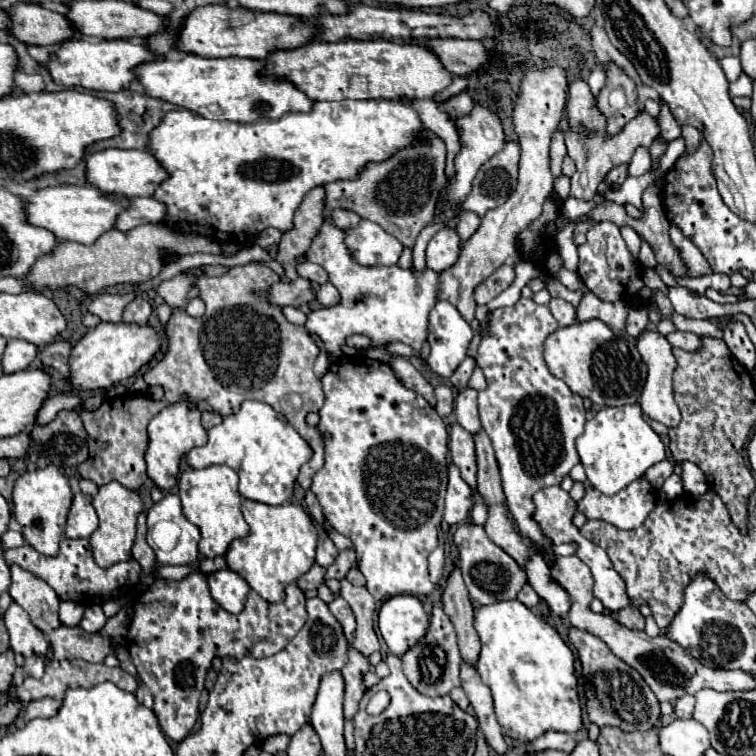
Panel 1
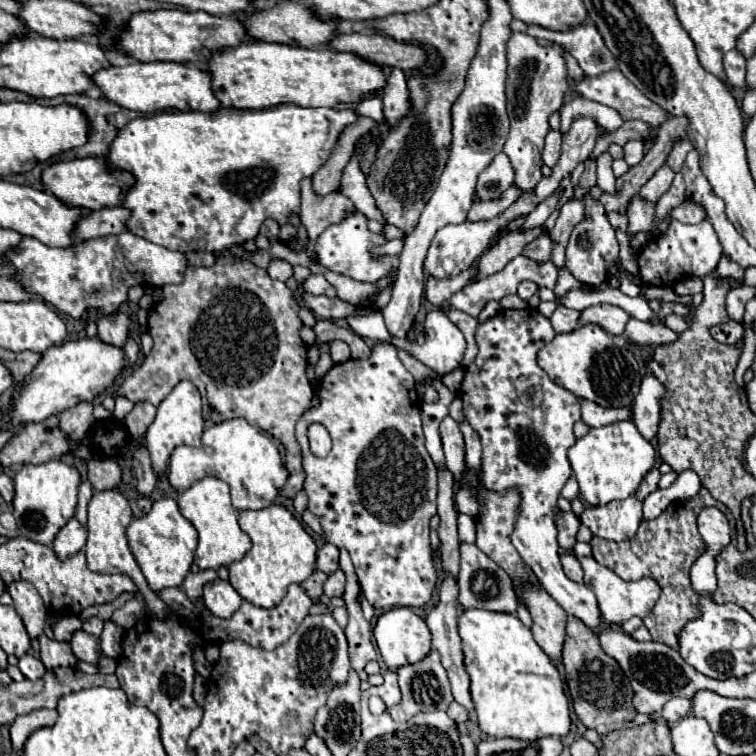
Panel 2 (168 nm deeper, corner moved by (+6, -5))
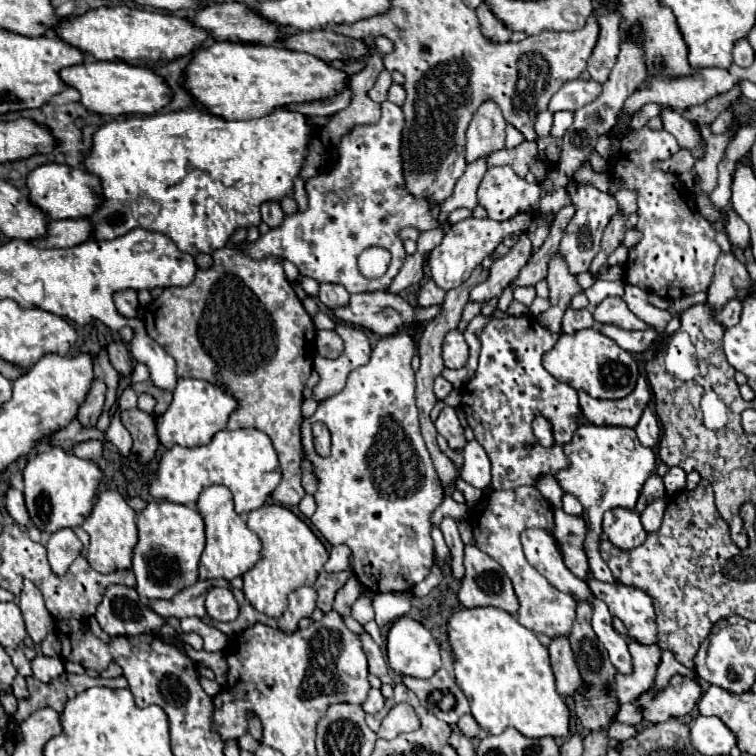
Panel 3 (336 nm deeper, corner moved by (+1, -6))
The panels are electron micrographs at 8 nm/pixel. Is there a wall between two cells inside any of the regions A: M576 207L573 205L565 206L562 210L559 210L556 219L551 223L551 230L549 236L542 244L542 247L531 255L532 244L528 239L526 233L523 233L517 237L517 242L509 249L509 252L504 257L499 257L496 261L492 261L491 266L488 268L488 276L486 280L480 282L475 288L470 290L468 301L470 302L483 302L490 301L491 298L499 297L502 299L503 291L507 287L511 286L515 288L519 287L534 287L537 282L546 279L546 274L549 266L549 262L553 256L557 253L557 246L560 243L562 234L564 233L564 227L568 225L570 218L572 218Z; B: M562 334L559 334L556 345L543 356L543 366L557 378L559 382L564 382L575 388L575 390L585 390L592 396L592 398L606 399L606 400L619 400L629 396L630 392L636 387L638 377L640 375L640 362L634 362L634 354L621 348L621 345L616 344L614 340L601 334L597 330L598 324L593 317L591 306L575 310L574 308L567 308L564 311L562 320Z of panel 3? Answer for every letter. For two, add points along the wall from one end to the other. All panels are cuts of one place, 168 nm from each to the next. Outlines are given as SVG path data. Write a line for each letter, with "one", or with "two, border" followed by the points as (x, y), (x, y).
A: two, border (531, 255), (511, 280), (510, 285)
B: two, border (595, 327), (587, 327), (572, 333), (562, 333)

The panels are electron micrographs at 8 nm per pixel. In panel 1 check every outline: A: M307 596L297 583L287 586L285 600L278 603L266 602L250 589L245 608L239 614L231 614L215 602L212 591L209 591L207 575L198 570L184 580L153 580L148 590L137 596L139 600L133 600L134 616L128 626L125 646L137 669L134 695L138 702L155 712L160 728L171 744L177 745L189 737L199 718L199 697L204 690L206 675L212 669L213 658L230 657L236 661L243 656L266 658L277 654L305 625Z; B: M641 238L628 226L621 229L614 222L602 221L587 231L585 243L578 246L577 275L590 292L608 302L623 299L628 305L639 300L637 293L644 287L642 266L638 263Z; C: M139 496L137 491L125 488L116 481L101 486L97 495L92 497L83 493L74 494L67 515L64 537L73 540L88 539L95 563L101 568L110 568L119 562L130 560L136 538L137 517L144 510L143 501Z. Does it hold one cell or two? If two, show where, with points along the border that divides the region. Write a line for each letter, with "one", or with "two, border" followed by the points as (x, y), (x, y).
A: one
B: two, border (620, 229), (619, 231), (626, 243), (626, 248), (637, 261)
C: two, border (90, 497), (89, 501), (97, 516), (98, 524), (88, 539)

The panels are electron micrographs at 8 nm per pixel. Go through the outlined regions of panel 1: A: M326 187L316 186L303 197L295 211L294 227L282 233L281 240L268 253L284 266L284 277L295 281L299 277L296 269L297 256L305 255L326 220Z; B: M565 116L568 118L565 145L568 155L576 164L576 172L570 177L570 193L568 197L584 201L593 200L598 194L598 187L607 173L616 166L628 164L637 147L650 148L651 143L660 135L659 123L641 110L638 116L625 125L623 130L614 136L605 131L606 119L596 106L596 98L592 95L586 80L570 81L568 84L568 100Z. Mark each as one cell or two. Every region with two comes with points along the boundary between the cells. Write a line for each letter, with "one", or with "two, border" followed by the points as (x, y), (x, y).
A: one
B: one

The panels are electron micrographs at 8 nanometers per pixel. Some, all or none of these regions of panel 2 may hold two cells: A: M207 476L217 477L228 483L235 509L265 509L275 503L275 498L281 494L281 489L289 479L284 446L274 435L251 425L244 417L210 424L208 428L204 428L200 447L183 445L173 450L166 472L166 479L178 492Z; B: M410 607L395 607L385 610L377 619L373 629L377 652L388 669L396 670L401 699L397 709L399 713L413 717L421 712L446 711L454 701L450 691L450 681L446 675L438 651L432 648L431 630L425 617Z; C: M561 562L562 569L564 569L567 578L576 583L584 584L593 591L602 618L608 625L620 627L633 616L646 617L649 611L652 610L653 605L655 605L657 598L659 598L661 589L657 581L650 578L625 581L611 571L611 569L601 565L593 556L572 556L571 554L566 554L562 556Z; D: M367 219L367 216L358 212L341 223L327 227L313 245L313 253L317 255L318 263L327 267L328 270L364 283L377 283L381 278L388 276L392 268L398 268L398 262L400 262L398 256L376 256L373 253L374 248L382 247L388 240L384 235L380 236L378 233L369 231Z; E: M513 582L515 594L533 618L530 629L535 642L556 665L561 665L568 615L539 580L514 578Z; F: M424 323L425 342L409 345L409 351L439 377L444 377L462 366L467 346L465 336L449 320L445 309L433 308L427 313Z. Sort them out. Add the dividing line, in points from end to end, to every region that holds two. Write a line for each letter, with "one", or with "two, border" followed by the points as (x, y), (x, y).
A: one
B: two, border (431, 647), (422, 658), (415, 662), (398, 666), (395, 669)
C: two, border (576, 556), (583, 571), (584, 583)
D: one
E: one
F: one

